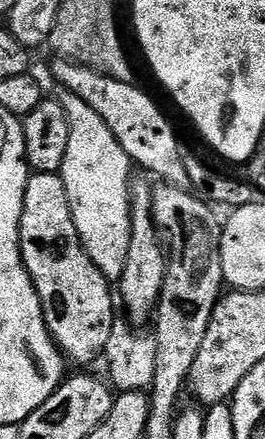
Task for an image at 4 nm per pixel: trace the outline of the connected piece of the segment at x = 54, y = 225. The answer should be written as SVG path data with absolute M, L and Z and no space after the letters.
M31 174L29 181L26 183L26 192L24 193L24 209L22 210L22 216L20 217L18 232L20 233L20 245L22 246L22 260L24 261L24 265L28 269L28 273L34 282L34 288L36 289L36 293L42 302L42 316L46 319L46 327L50 331L50 336L54 338L54 343L57 345L58 350L62 352L63 356L65 356L71 364L90 363L94 358L99 358L99 356L103 354L105 346L108 345L108 337L112 334L112 327L116 318L116 312L114 312L114 303L116 307L116 295L112 290L111 280L106 279L104 277L104 273L100 273L100 269L96 269L96 265L92 265L92 257L88 257L88 253L80 241L80 233L76 233L76 225L72 221L72 209L68 205L68 189L64 189L64 181L62 180L61 174Z

